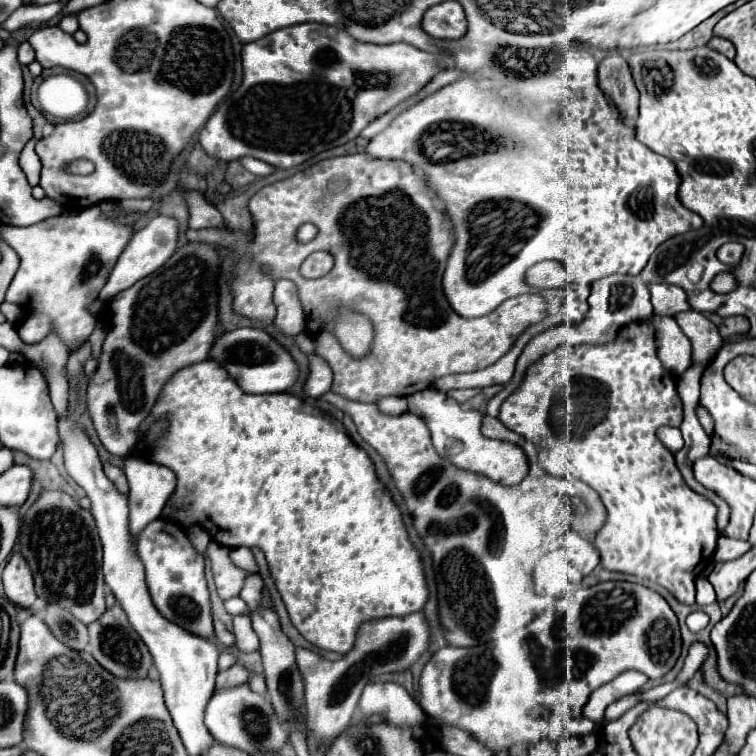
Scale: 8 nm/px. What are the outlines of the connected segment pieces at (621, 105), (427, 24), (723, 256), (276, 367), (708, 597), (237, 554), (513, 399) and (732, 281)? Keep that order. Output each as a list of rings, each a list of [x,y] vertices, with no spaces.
[[[619,53],[607,55],[599,65],[599,85],[611,97],[625,121],[637,119],[639,91],[633,83],[629,63]]]
[[[445,1],[431,7],[423,17],[423,29],[435,39],[459,39],[467,31],[463,7],[455,1]]]
[[[733,241],[722,245],[716,255],[721,262],[735,267],[741,261],[744,251],[745,247],[741,243]]]
[[[243,327],[221,335],[209,355],[227,369],[227,373],[245,393],[283,393],[291,389],[299,377],[299,365],[291,353],[267,331],[255,327]]]
[[[707,579],[696,580],[696,603],[704,606],[716,601],[716,593]]]
[[[247,547],[231,549],[229,557],[231,557],[231,561],[233,561],[237,567],[241,567],[241,569],[245,569],[245,571],[249,571],[249,573],[257,573],[255,559],[253,559],[253,555],[251,555],[251,551],[249,551]]]
[[[643,321],[629,323],[625,329],[619,331],[617,339],[613,343],[609,343],[609,345],[577,345],[577,347],[563,345],[563,347],[557,347],[555,351],[551,351],[549,355],[543,355],[537,363],[533,363],[529,367],[527,377],[521,383],[521,387],[501,405],[499,419],[501,419],[501,423],[505,423],[505,427],[509,427],[511,431],[519,433],[521,437],[525,437],[527,441],[531,441],[537,447],[537,451],[539,451],[539,465],[547,473],[551,473],[555,477],[571,475],[573,479],[579,479],[579,481],[587,483],[591,489],[595,489],[599,493],[599,499],[601,499],[601,503],[605,505],[605,511],[607,511],[607,519],[605,519],[603,527],[595,533],[593,545],[595,545],[595,549],[599,553],[603,569],[617,571],[617,573],[629,573],[629,575],[635,575],[635,577],[645,577],[645,579],[665,587],[679,603],[695,605],[695,579],[711,563],[709,559],[713,557],[713,551],[715,551],[715,545],[717,545],[717,539],[719,539],[717,505],[711,499],[695,493],[683,481],[683,475],[681,475],[681,471],[675,465],[673,453],[655,437],[655,431],[661,425],[679,427],[681,419],[683,419],[683,409],[681,409],[681,401],[679,401],[679,395],[677,395],[677,381],[675,381],[675,377],[661,367],[661,361],[655,355],[655,335],[653,335],[653,327],[651,327],[649,321],[645,321],[645,323]]]
[[[725,271],[724,273],[719,273],[715,276],[715,279],[711,281],[711,291],[715,293],[731,293],[735,291],[739,285],[737,277],[733,271]]]

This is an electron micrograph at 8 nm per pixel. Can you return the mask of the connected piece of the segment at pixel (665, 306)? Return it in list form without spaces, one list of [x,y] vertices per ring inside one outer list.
[[[666,283],[649,285],[654,314],[675,317],[677,313],[691,311],[683,289]]]

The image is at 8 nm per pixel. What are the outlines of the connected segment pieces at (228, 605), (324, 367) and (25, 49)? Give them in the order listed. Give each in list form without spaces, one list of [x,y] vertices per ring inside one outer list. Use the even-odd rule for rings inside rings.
[[[231,597],[225,601],[225,609],[231,613],[231,615],[241,615],[245,613],[247,615],[247,607],[245,607],[245,601],[241,597]]]
[[[311,353],[309,359],[311,359],[311,373],[309,373],[307,383],[305,383],[305,393],[309,397],[321,397],[331,389],[333,375],[331,375],[329,365],[325,363],[325,359],[321,359],[315,353]]]
[[[23,41],[23,43],[21,43],[17,59],[19,59],[19,63],[21,63],[21,65],[29,65],[31,61],[35,61],[35,51],[29,47],[29,43],[27,43],[27,41]]]

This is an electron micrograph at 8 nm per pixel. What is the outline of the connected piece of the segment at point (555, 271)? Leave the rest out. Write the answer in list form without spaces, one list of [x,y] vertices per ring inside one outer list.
[[[541,261],[527,271],[527,283],[537,285],[541,289],[563,287],[565,281],[567,281],[567,271],[557,261]]]

